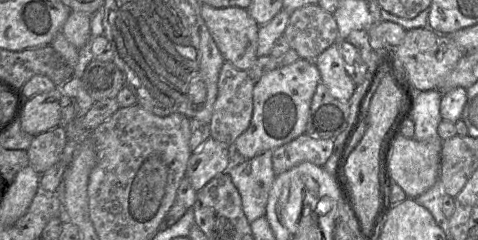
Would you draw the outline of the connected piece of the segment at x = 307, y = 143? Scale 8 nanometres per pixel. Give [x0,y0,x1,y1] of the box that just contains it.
[272,134,334,175]

